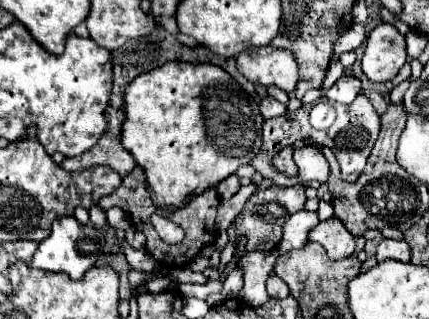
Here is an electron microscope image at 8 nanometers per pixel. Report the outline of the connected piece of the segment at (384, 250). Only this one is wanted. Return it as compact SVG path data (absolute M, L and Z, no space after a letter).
M382 240L376 246L376 258L386 260L386 258L396 258L402 262L410 262L410 248L404 240Z

